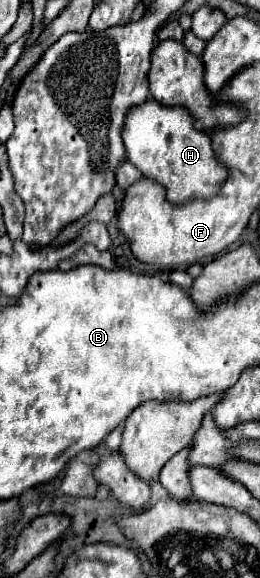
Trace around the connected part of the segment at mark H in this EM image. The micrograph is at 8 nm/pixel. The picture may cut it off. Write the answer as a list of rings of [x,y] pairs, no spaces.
[[[152,97],[142,105],[134,105],[134,109],[126,113],[122,141],[126,159],[134,163],[144,177],[152,177],[164,185],[172,203],[206,199],[216,193],[228,177],[226,167],[216,161],[210,135],[194,129],[194,119],[184,107],[166,107]]]

